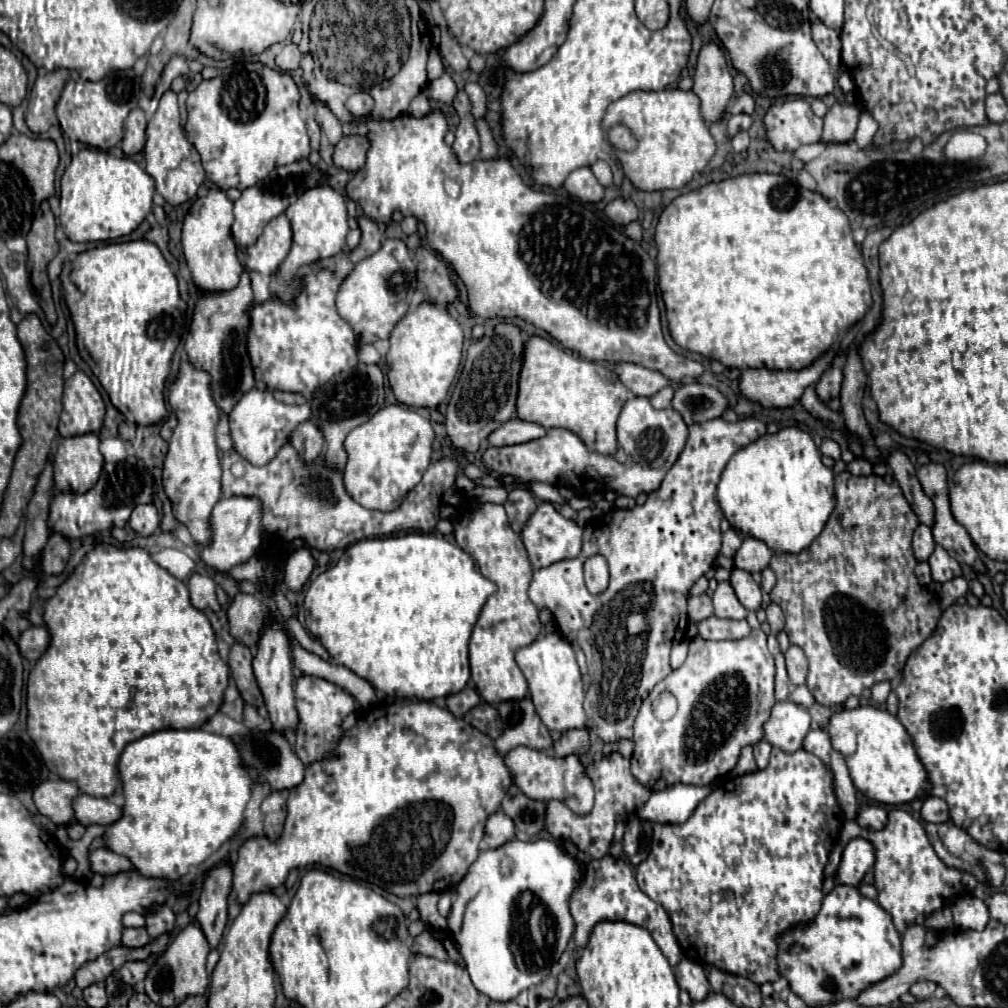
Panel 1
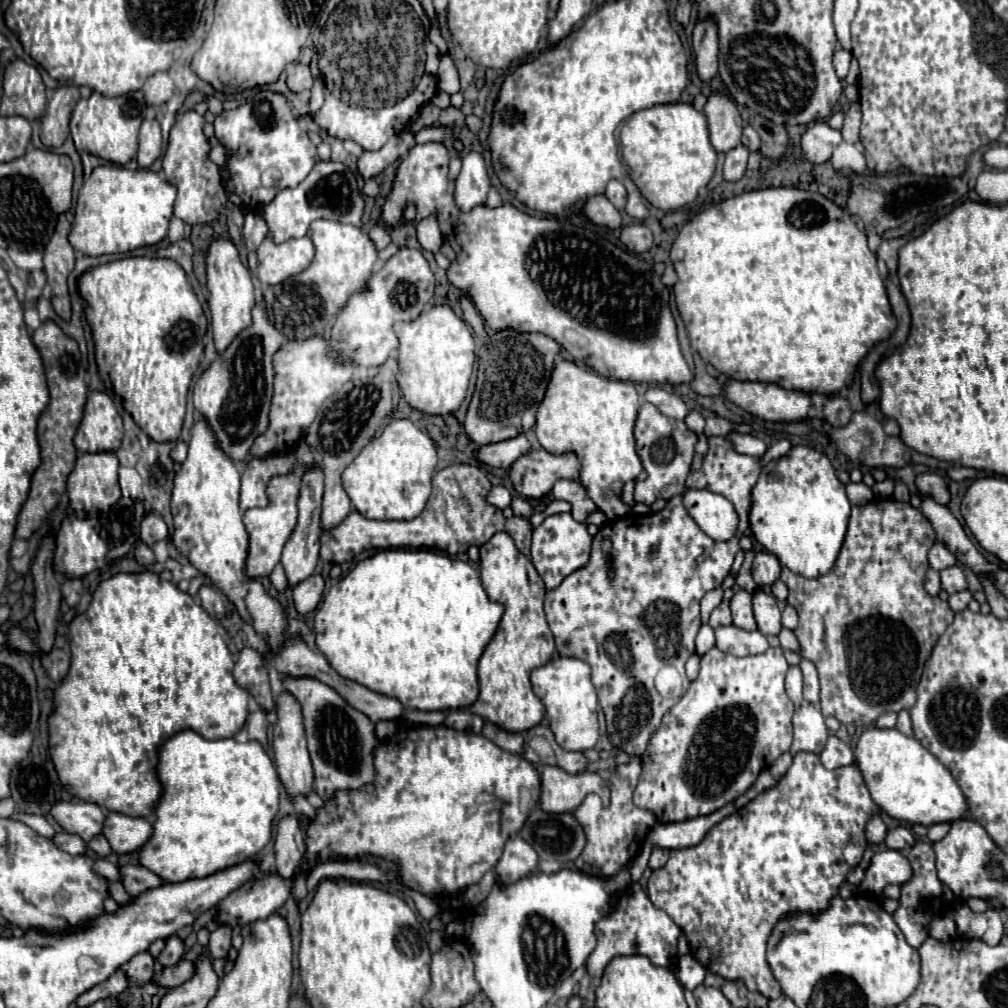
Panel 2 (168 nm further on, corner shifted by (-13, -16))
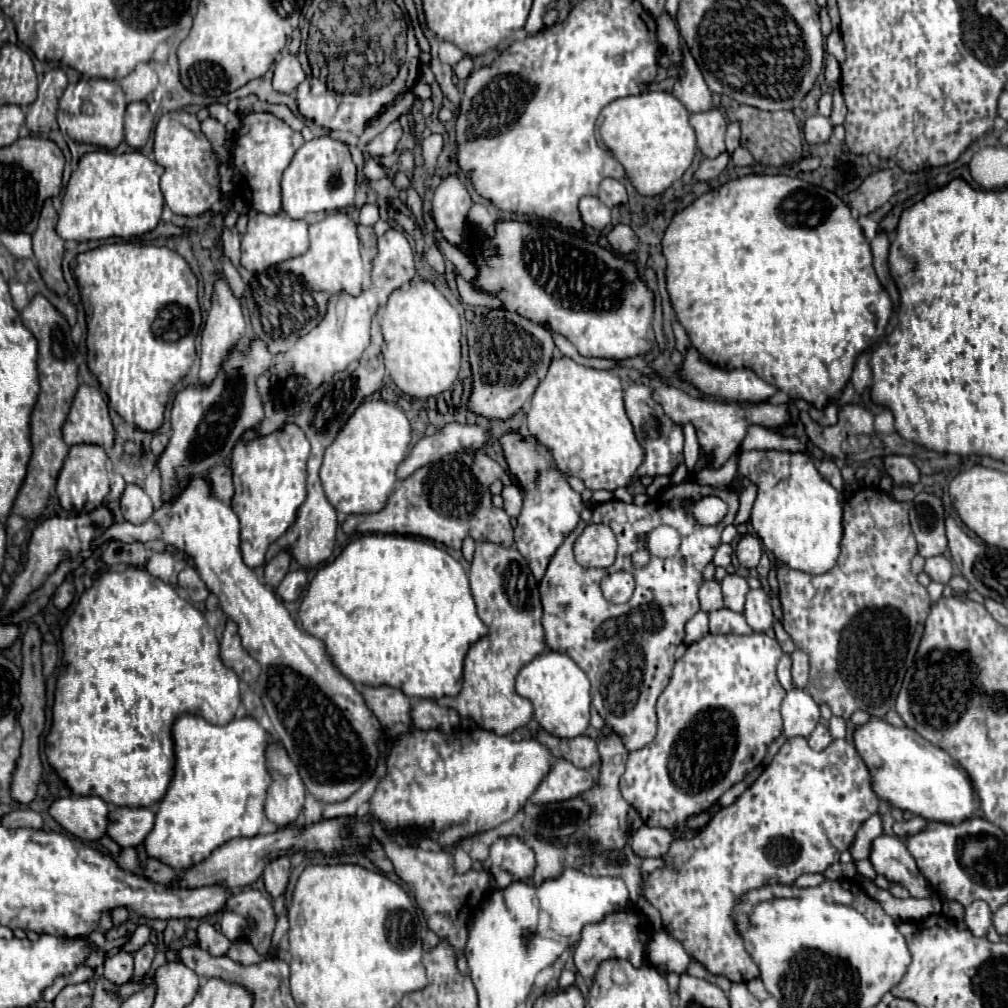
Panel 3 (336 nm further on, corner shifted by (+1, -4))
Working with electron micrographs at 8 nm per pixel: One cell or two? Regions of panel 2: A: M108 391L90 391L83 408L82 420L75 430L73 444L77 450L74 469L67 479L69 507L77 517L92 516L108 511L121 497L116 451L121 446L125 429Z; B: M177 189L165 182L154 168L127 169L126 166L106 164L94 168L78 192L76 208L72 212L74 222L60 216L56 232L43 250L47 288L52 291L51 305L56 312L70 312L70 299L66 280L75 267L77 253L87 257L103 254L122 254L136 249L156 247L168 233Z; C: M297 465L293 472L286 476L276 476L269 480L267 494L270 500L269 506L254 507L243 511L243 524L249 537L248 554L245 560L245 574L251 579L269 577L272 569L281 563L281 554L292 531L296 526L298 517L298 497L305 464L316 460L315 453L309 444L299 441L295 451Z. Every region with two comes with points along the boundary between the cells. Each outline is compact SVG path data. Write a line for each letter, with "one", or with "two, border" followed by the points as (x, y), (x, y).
A: two, border (115, 453), (113, 451), (97, 451), (80, 452), (78, 454)
B: two, border (71, 223), (68, 240), (76, 253)
C: one

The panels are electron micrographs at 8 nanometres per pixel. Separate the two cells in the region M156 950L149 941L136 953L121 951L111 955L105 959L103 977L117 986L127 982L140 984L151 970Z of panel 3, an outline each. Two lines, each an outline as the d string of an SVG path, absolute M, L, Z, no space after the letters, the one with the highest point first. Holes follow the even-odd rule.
M149 941L137 950L136 953L133 953L134 968L131 982L140 984L144 981L144 977L146 977L149 970L151 970L156 950L157 947L155 944Z
M125 951L115 953L105 959L103 966L103 977L106 977L109 982L117 984L117 986L127 984L127 982L131 982L133 976L133 953Z

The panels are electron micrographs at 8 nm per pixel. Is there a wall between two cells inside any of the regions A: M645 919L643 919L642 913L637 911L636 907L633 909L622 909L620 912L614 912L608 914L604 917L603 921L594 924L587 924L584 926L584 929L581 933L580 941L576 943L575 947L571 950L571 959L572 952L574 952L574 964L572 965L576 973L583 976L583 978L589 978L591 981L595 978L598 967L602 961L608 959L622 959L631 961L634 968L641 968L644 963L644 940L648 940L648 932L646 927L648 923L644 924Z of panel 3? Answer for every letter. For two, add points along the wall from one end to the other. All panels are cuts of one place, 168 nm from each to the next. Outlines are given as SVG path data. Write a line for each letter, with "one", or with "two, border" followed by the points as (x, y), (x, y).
A: one

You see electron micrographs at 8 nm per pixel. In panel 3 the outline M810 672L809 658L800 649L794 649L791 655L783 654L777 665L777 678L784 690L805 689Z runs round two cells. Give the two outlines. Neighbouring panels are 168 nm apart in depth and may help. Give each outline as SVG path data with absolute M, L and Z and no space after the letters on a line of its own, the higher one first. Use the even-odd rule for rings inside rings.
M794 649L794 652L791 654L791 660L791 675L793 678L794 686L796 688L805 689L809 680L809 658L806 653L802 652L802 650Z
M783 654L783 656L780 657L780 661L778 662L777 665L777 678L778 681L780 681L780 685L782 685L782 688L784 688L784 690L786 691L795 688L793 678L791 675L791 669L792 669L791 655Z

